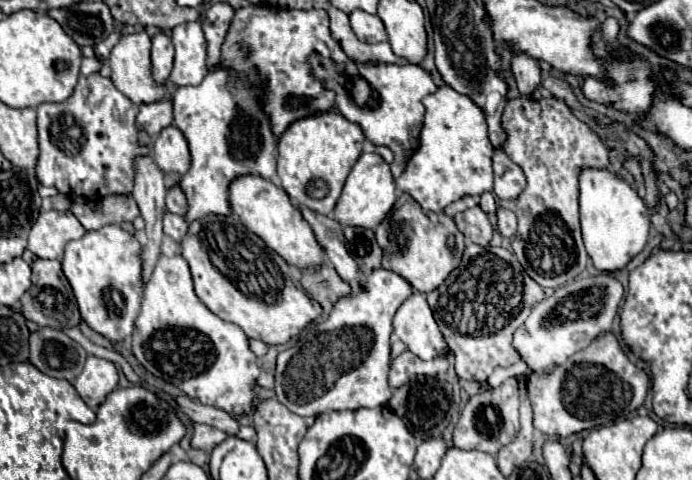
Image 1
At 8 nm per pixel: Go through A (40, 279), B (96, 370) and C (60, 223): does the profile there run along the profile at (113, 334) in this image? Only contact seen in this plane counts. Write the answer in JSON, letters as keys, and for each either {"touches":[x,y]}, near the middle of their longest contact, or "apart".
{"A":{"touches":[73,295]},"B":"apart","C":{"touches":[68,242]}}

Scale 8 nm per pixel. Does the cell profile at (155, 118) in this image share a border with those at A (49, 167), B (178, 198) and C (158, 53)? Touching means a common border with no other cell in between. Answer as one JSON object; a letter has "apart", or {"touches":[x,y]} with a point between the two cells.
{"A":{"touches":[135,119]},"B":"apart","C":"apart"}

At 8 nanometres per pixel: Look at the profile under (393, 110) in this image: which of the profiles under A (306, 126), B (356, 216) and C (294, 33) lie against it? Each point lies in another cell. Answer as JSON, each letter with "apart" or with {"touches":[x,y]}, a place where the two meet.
{"A":{"touches":[351,122]},"B":{"touches":[391,172]},"C":{"touches":[322,80]}}

